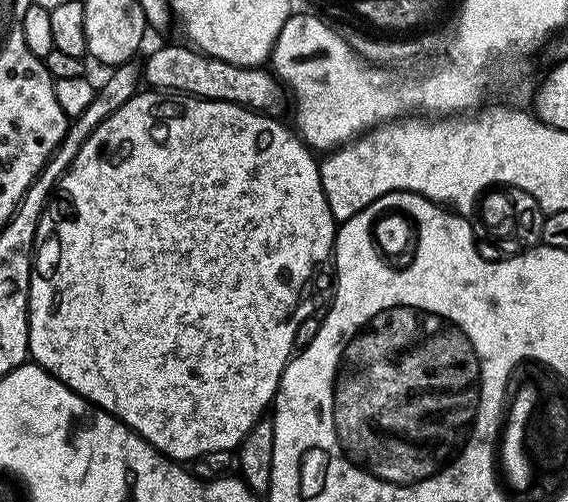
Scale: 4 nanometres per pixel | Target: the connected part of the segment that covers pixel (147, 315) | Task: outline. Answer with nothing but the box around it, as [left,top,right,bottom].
[27,90,337,462]

